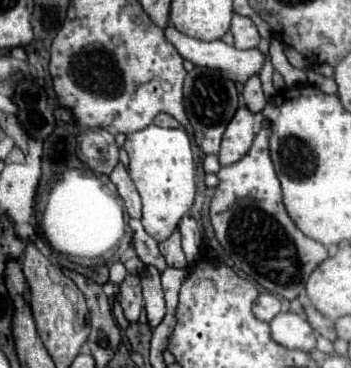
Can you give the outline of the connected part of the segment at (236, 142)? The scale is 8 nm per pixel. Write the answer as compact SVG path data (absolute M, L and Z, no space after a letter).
M239 108L233 120L229 122L223 142L221 142L221 152L219 152L219 164L229 166L239 162L247 154L247 150L253 144L253 138L258 134L261 123L256 123L255 115L251 114L247 108Z

